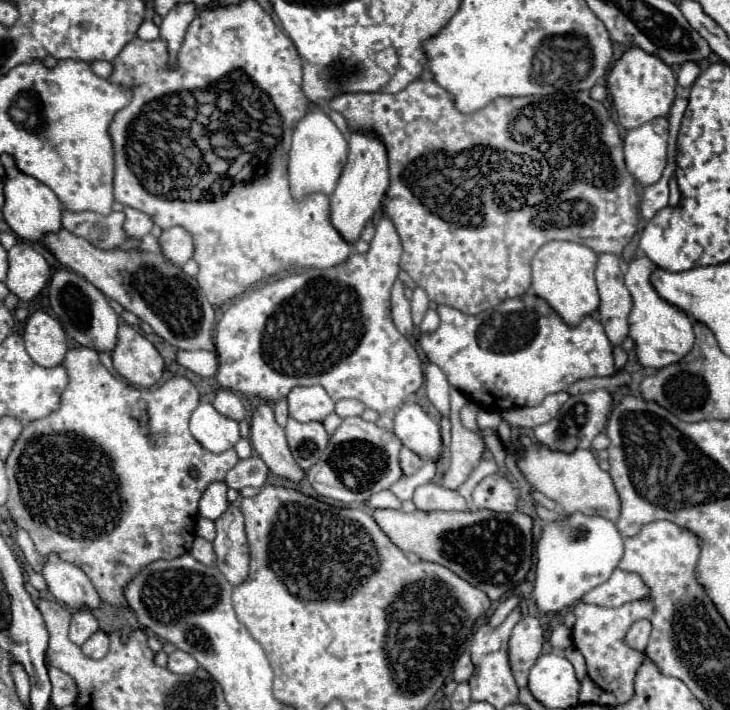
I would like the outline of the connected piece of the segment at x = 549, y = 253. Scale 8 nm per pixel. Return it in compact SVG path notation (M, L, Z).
M549 241L533 257L533 291L561 315L567 325L577 325L581 317L597 311L599 293L595 285L597 253L573 241Z

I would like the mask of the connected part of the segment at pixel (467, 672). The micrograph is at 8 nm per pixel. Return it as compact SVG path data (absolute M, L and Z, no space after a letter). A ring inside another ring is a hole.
M463 653L463 655L457 659L457 663L455 663L453 679L455 679L457 683L461 683L461 681L469 681L471 675L473 675L473 663L471 663L471 657L469 657L469 653Z

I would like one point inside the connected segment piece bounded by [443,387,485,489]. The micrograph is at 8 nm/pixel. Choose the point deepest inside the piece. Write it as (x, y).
(466, 449)

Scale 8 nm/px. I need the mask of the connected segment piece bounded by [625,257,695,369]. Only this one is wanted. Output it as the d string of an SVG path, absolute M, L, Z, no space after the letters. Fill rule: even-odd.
M635 257L631 259L629 269L625 273L625 287L631 291L633 297L633 311L629 315L629 325L631 325L629 337L637 345L635 347L637 361L649 369L661 369L665 365L677 363L681 357L685 357L685 353L689 353L695 342L689 315L683 309L661 299L655 287L651 285L651 273L655 269L659 267L649 257Z

